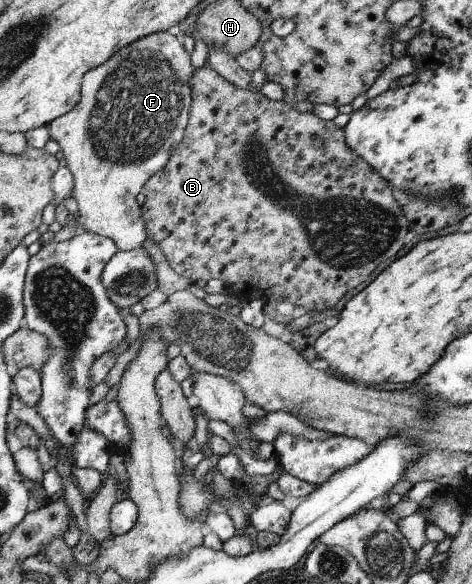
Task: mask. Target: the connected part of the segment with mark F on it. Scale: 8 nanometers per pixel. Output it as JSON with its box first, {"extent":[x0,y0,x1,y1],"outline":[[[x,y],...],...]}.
{"extent":[45,31,194,251],"outline":[[[162,31],[134,40],[117,50],[106,62],[82,76],[78,104],[45,126],[49,139],[59,146],[60,160],[65,161],[65,167],[72,175],[71,196],[77,205],[81,230],[110,238],[118,251],[143,248],[146,235],[136,194],[148,177],[169,162],[170,152],[182,140],[188,120],[190,78],[194,67],[190,64],[190,53],[184,50],[180,39],[180,36]]]}

